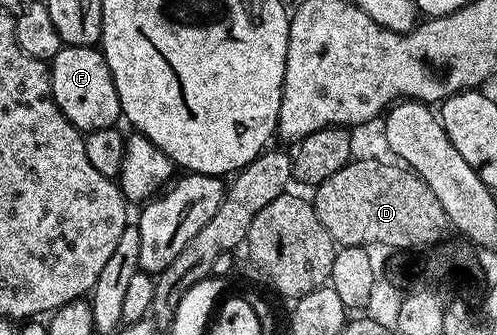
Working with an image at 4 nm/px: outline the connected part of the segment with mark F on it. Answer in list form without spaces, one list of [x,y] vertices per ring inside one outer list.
[[[62,46],[60,53],[51,61],[49,80],[55,105],[59,105],[63,117],[67,117],[78,131],[88,133],[111,127],[122,118],[119,93],[115,89],[111,69],[97,47]]]

